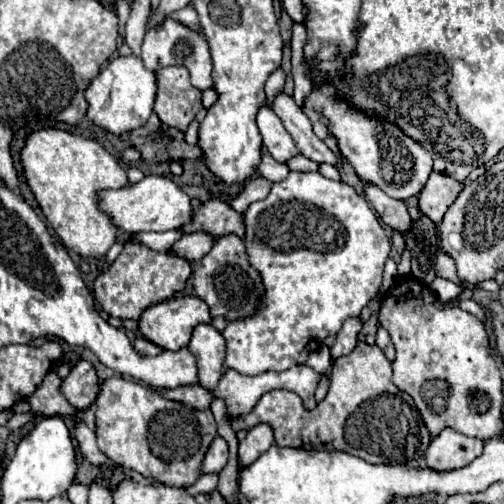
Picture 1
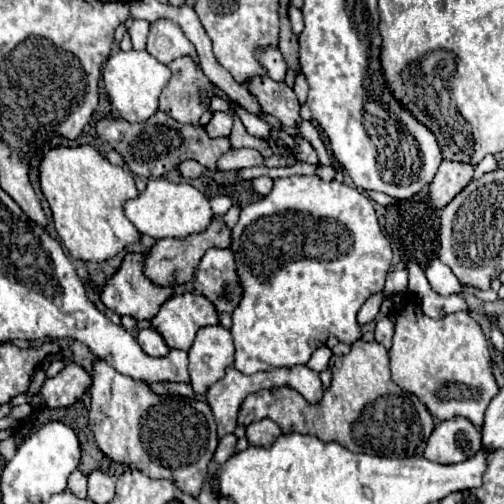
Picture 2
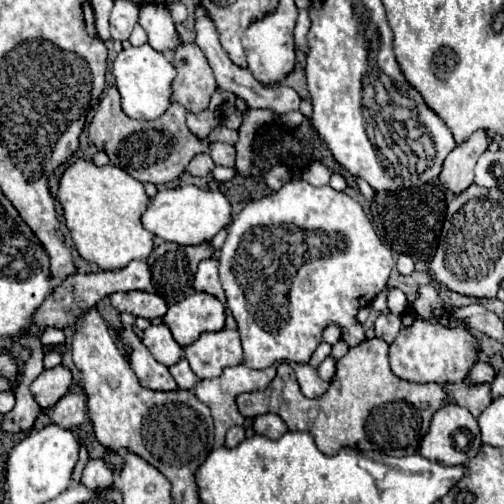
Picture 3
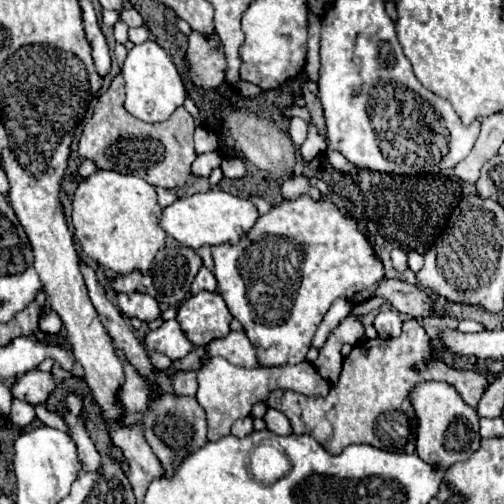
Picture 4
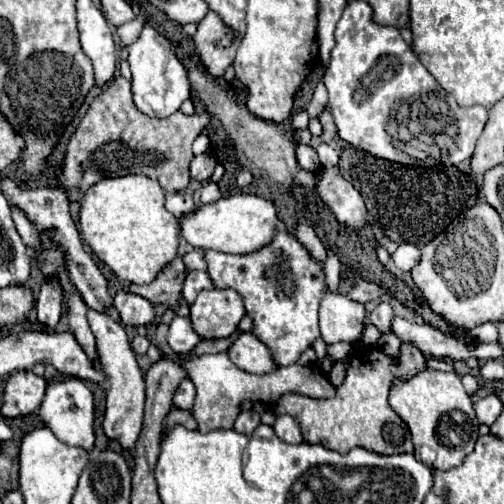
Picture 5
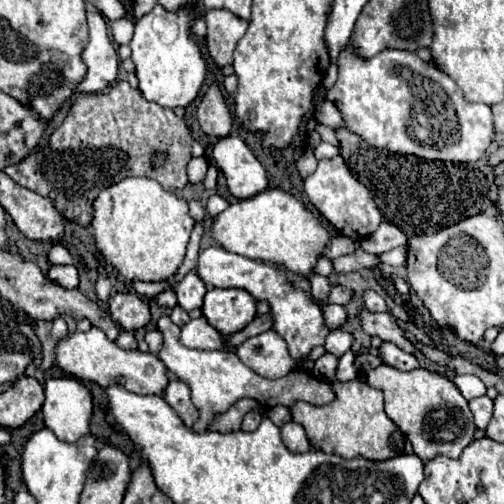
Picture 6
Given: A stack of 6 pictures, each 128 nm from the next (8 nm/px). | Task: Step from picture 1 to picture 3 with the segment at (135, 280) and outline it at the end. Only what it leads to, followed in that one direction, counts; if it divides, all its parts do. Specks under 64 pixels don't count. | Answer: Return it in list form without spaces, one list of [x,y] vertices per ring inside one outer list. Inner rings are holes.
[[[140,290],[116,292],[116,294],[110,296],[110,302],[118,312],[128,312],[128,314],[142,316],[142,318],[148,318],[148,320],[162,318],[164,312],[168,310],[166,302],[160,296],[140,292]]]

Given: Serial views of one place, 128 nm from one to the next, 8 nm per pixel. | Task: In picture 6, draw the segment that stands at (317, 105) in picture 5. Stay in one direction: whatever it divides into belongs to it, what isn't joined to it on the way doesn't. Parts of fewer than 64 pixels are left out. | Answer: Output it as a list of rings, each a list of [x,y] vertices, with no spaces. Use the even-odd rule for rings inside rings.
[[[322,100],[318,104],[318,108],[316,108],[316,120],[322,122],[322,124],[326,124],[326,126],[330,126],[330,128],[334,128],[334,130],[346,126],[344,120],[342,120],[342,116],[340,116],[340,112],[338,112],[338,108],[332,102],[328,102],[328,100]]]

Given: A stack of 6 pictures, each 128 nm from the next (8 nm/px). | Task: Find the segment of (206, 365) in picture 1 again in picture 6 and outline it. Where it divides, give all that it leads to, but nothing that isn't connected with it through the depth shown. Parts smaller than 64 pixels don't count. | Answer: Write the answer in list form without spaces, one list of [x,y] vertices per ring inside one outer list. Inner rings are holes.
[[[274,330],[248,338],[238,346],[236,356],[264,378],[282,378],[296,368],[284,338]]]

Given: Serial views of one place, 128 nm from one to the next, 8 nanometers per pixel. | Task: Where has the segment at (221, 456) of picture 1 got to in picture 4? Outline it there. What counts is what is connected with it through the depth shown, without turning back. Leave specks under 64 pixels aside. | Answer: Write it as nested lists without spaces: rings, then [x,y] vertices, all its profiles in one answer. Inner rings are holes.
[[[246,416],[246,418],[236,420],[236,422],[234,422],[234,426],[232,426],[232,434],[234,434],[234,436],[238,436],[238,438],[248,436],[252,430],[254,430],[254,428],[252,428],[252,416]]]

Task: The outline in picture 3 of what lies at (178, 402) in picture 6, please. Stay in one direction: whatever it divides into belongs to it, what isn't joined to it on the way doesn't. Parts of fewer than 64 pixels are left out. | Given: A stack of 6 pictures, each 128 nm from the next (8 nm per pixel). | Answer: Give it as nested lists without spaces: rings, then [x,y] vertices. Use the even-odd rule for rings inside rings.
[[[180,360],[178,364],[170,366],[170,374],[174,376],[178,388],[184,388],[184,390],[192,390],[192,388],[198,384],[198,380],[200,380],[200,378],[190,370],[190,366],[188,366],[186,360]]]

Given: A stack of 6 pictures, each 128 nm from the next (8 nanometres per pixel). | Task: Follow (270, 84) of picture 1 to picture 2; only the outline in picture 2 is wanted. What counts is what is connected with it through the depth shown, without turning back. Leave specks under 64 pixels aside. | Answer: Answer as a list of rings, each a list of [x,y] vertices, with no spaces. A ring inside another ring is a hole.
[[[274,46],[256,48],[256,60],[260,60],[260,64],[262,64],[268,78],[272,78],[276,82],[284,82],[286,62],[284,62],[284,56],[278,48],[274,48]]]

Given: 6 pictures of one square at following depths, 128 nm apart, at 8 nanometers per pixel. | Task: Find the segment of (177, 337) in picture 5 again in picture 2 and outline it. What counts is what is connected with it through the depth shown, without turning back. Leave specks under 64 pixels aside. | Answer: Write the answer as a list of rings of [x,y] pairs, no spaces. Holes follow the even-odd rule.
[[[148,328],[148,330],[140,330],[138,332],[138,344],[142,346],[142,350],[148,354],[148,356],[166,356],[170,352],[168,344],[164,342],[164,338],[154,330],[154,328]]]

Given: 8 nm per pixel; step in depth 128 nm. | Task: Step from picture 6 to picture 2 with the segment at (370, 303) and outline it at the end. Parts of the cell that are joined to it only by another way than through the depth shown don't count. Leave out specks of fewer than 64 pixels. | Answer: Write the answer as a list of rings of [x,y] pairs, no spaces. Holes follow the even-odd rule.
[[[384,316],[382,320],[378,320],[376,324],[376,342],[384,344],[386,350],[390,350],[390,344],[392,344],[392,334],[394,334],[394,320],[390,316]]]

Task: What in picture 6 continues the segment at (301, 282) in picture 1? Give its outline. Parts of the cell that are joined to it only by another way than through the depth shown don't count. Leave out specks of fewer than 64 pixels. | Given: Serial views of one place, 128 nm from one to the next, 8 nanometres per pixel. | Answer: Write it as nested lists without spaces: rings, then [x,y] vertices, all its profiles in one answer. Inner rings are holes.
[[[212,246],[200,252],[196,272],[206,286],[210,284],[218,288],[242,288],[250,292],[258,302],[268,300],[270,312],[274,314],[274,330],[286,340],[290,356],[294,360],[306,358],[312,352],[312,348],[322,346],[326,336],[330,334],[330,328],[320,328],[320,308],[312,302],[310,292],[294,290],[294,286],[286,280],[284,272],[278,266],[264,264],[260,260],[250,260],[234,252],[228,252],[220,246]]]

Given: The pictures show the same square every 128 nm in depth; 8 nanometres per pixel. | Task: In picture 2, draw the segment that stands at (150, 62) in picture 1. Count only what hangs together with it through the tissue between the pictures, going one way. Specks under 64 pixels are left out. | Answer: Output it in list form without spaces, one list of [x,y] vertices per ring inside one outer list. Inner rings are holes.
[[[154,20],[150,24],[146,50],[162,64],[170,64],[174,58],[180,58],[180,56],[192,56],[194,60],[198,60],[198,54],[192,42],[172,20]]]

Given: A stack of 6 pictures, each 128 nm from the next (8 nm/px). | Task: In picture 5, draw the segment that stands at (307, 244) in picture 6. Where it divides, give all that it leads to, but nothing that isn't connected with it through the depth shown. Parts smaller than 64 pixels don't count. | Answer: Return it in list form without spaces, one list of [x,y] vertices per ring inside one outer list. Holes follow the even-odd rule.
[[[236,194],[230,198],[220,198],[214,204],[198,208],[180,218],[182,238],[192,246],[204,250],[220,250],[226,254],[252,254],[264,244],[270,244],[278,232],[278,210],[270,200],[256,194]],[[332,290],[324,292],[320,302],[320,332],[326,344],[360,342],[364,320],[364,306],[348,300],[344,294]]]

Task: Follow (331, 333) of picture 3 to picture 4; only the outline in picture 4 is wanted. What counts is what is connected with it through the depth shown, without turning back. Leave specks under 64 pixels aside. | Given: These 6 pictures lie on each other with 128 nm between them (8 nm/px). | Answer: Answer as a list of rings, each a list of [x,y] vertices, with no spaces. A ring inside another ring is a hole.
[[[336,298],[336,300],[334,300],[334,304],[332,304],[330,310],[326,312],[320,328],[316,330],[316,336],[314,336],[314,342],[312,342],[314,348],[320,350],[320,348],[324,346],[328,334],[330,334],[330,332],[336,328],[336,324],[338,324],[342,318],[346,318],[346,314],[350,312],[350,306],[352,306],[352,304],[350,304],[348,300],[344,300],[344,298]]]

